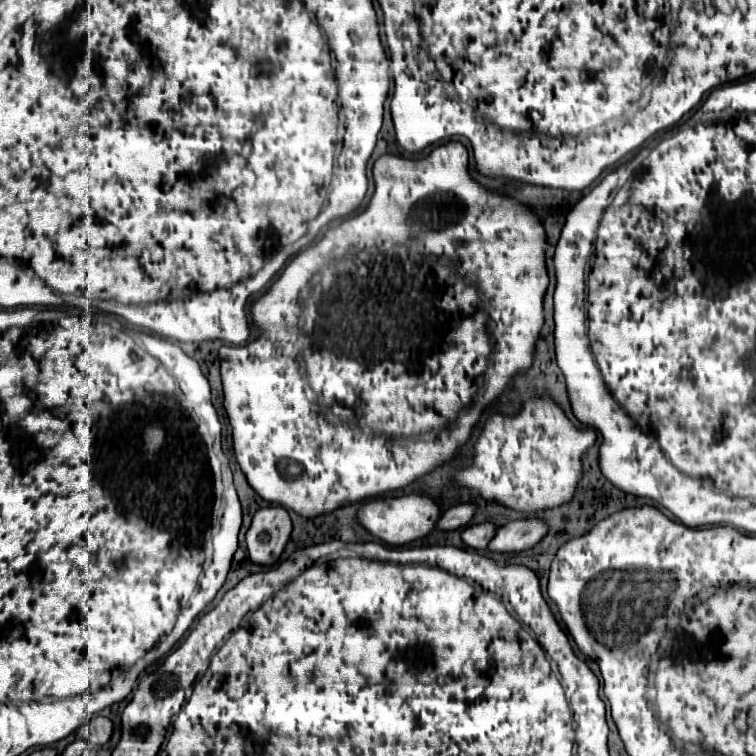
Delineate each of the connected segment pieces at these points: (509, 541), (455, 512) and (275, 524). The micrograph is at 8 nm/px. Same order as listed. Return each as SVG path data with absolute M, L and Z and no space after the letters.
M539 519L511 521L497 529L487 549L491 553L519 553L537 545L545 533L547 525Z
M457 505L457 507L451 507L451 509L447 509L447 511L439 517L435 529L439 529L439 531L449 531L449 529L465 527L465 525L469 523L469 519L473 517L473 511L475 511L473 505Z
M263 507L247 531L247 551L257 565L275 565L289 541L291 519L283 507Z

